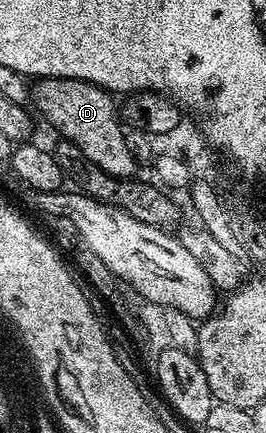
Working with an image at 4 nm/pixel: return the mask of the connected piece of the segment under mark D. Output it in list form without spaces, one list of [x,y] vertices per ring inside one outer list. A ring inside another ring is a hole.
[[[40,77],[30,86],[30,100],[33,102],[33,109],[44,121],[48,121],[59,132],[62,140],[73,143],[101,171],[105,171],[114,177],[131,179],[136,176],[135,162],[137,156],[128,152],[122,137],[119,135],[118,125],[115,124],[115,108],[107,100],[105,91],[88,81],[81,79],[69,79],[68,77]]]

